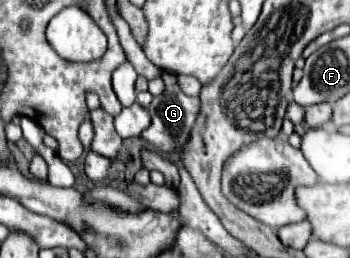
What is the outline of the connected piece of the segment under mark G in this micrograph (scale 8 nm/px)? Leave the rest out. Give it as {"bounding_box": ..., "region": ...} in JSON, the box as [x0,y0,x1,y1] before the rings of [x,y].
{"bounding_box":[140,71,200,153],"region":[[[162,71],[162,79],[166,83],[166,89],[164,89],[162,95],[158,95],[158,97],[152,99],[152,103],[148,107],[150,117],[152,117],[152,123],[150,123],[150,127],[140,137],[148,143],[148,147],[152,147],[156,151],[160,149],[164,153],[174,153],[174,149],[180,149],[186,143],[186,139],[190,135],[190,129],[192,129],[192,125],[196,121],[198,109],[200,109],[200,101],[198,101],[198,97],[186,95],[178,87],[178,81],[176,81],[176,75],[174,73]]]}

